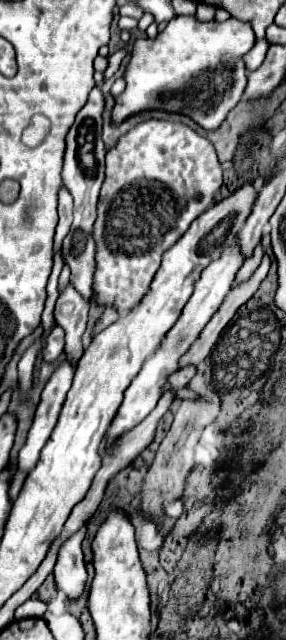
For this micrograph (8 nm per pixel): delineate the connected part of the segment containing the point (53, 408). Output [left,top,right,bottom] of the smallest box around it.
[18,357,74,471]

